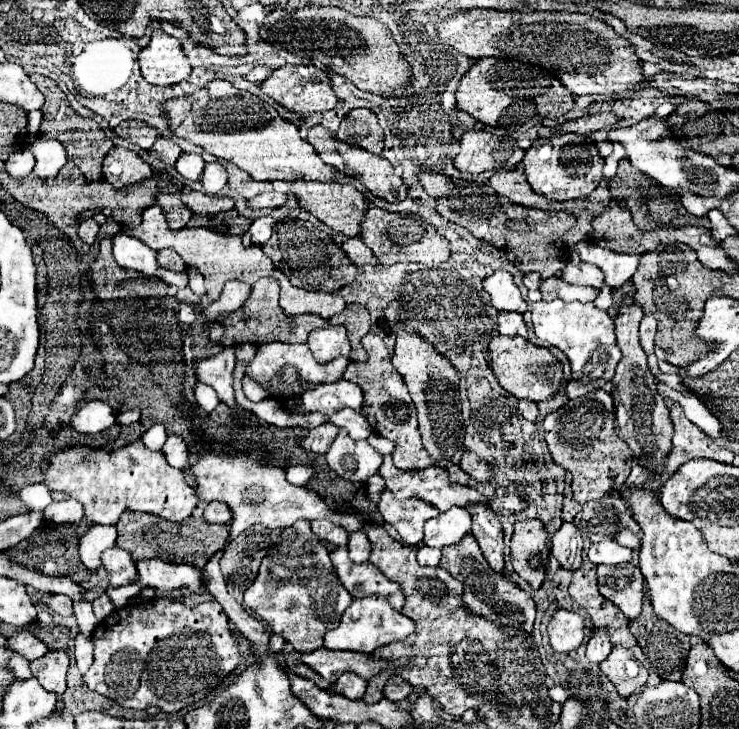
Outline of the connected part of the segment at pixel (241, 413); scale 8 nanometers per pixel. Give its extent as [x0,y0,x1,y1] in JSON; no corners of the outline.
[196,347,252,425]

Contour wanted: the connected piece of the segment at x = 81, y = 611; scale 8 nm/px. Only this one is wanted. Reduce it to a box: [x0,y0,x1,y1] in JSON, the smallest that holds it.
[74,595,98,635]

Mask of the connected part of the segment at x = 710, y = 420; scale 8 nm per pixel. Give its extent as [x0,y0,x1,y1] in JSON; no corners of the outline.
[656,383,722,439]

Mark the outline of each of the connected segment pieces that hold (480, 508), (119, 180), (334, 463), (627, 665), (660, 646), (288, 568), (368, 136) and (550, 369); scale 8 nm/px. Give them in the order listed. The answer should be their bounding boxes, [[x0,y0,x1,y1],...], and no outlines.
[[468,505,504,571],[102,147,152,189],[326,429,382,483],[600,645,648,697],[634,597,692,681],[244,521,352,653],[334,109,384,155],[488,337,562,401]]

